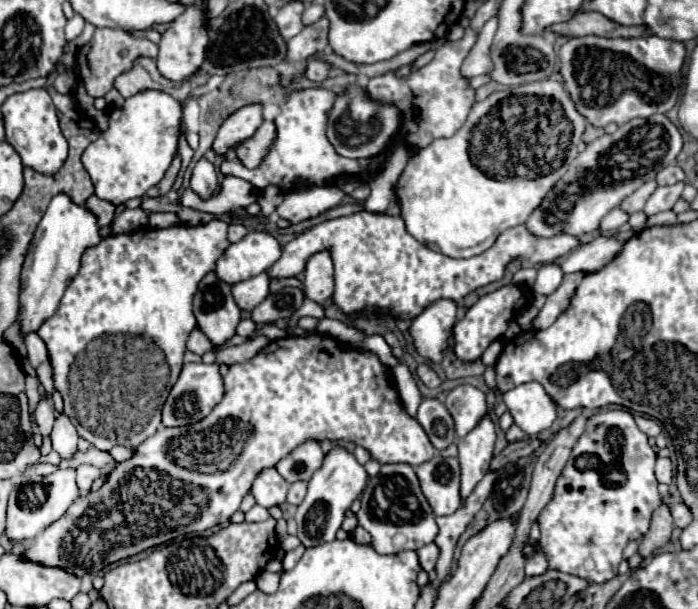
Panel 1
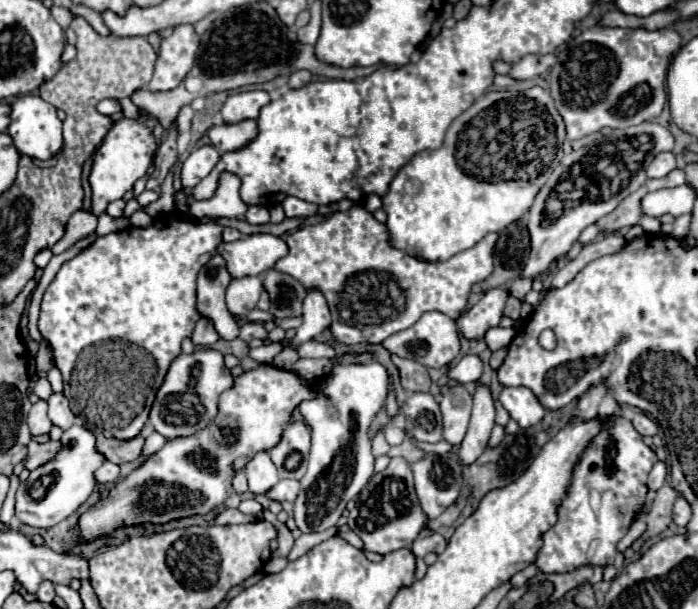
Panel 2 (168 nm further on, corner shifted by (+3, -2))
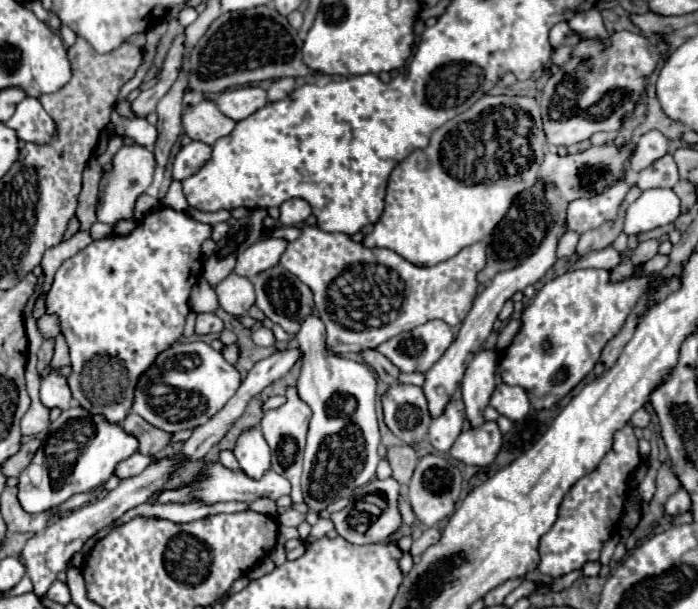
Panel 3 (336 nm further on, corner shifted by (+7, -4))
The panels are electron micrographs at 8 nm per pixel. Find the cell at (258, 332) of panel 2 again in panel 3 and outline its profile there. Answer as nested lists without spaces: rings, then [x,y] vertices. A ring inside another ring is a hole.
[[[261,326],[261,328],[257,328],[257,330],[251,332],[251,340],[253,340],[257,346],[273,346],[275,336],[273,336],[273,332],[271,332],[269,328]]]

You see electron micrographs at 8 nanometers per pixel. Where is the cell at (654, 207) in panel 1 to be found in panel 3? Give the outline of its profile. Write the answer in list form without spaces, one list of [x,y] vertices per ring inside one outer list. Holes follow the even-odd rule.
[[[667,154],[665,158],[661,158],[661,162],[655,162],[653,166],[649,166],[649,170],[643,170],[639,174],[637,186],[641,190],[647,188],[657,188],[657,186],[675,186],[679,182],[679,172],[677,172],[677,164],[673,160],[671,154]]]

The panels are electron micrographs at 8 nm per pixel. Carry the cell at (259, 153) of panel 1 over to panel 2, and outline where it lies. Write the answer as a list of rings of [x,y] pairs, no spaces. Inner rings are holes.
[[[241,120],[237,124],[225,124],[225,122],[213,124],[207,130],[207,136],[219,152],[237,150],[237,148],[249,144],[257,136],[257,122],[255,120]]]

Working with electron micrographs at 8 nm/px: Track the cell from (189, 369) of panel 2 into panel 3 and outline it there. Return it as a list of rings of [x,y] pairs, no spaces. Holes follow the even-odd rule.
[[[177,342],[145,372],[137,384],[133,412],[155,428],[175,434],[179,430],[195,430],[209,422],[237,392],[241,384],[239,372],[205,342]]]

